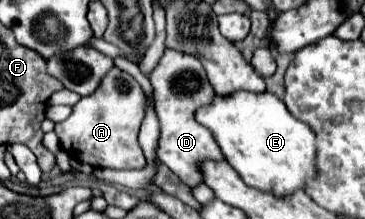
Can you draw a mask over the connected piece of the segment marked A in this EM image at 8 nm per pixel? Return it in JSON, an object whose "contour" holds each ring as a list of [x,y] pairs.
{"contour":[[[113,67],[103,77],[101,87],[93,95],[81,97],[79,103],[73,105],[73,113],[55,125],[55,133],[61,139],[61,147],[81,163],[107,169],[139,169],[145,165],[145,157],[137,141],[145,109],[147,97],[141,85],[129,73]]]}

